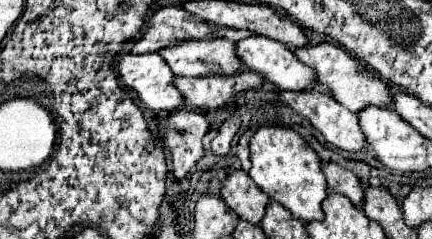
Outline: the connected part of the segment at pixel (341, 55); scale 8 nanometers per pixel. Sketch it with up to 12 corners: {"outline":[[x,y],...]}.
{"outline":[[330,42],[294,50],[352,112],[390,106],[388,84]]}

